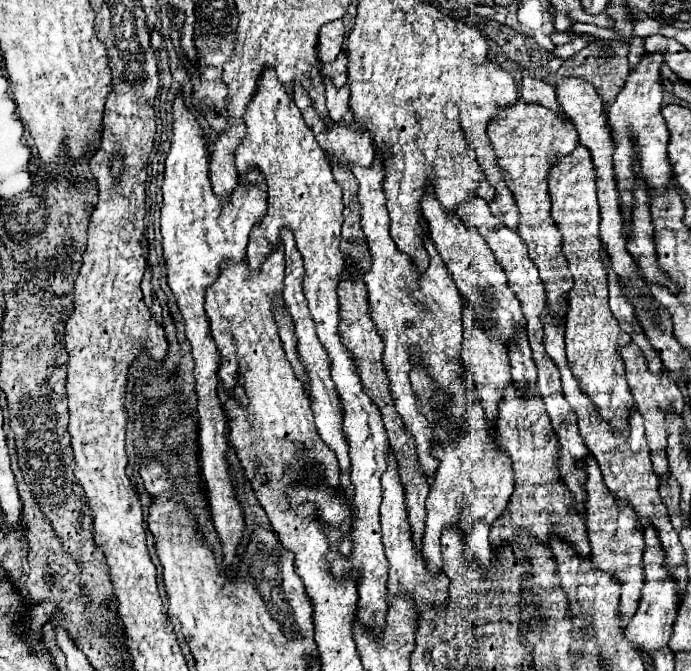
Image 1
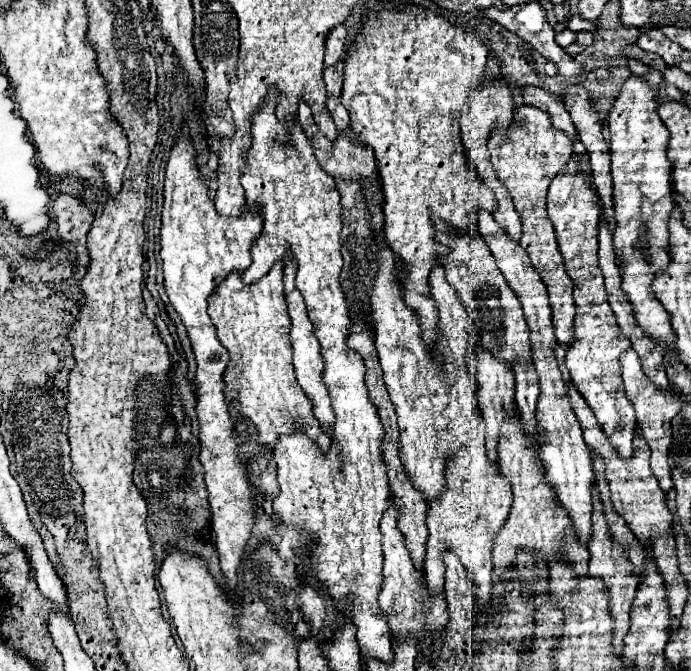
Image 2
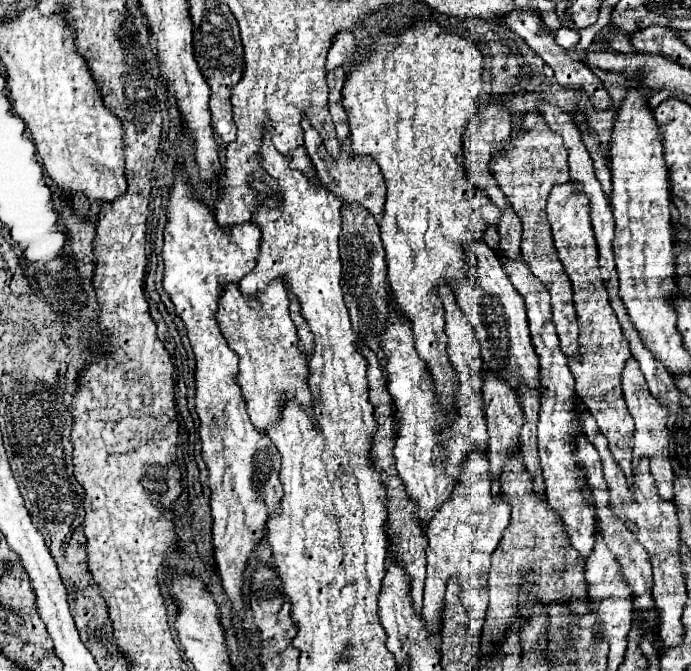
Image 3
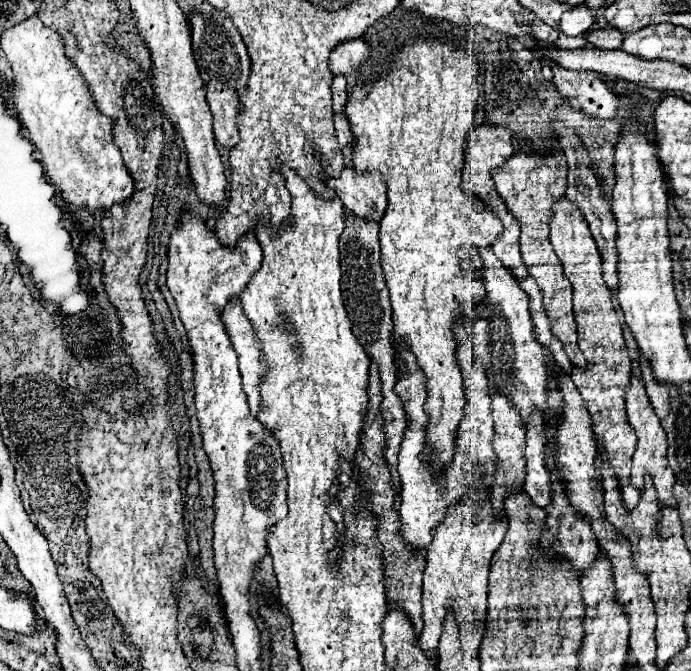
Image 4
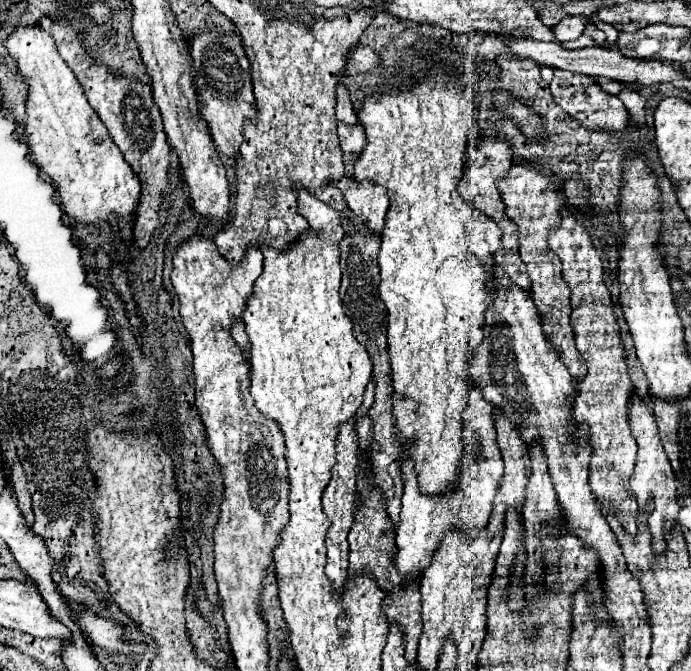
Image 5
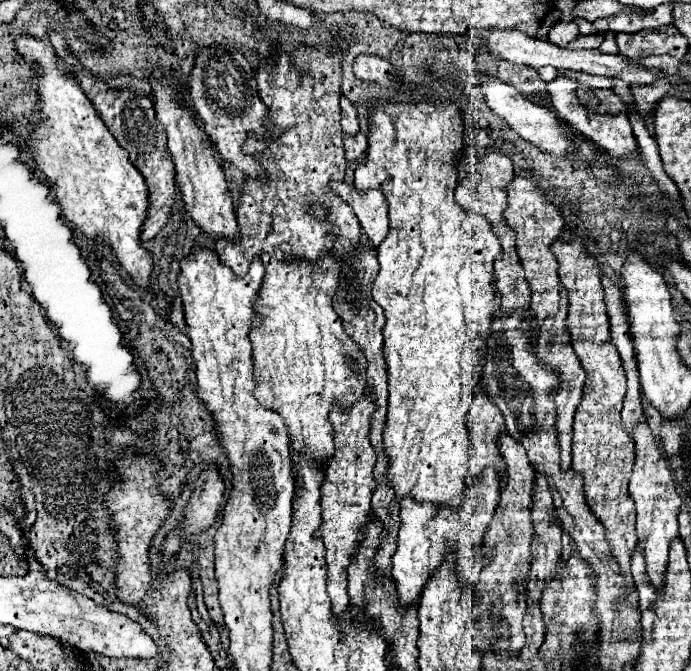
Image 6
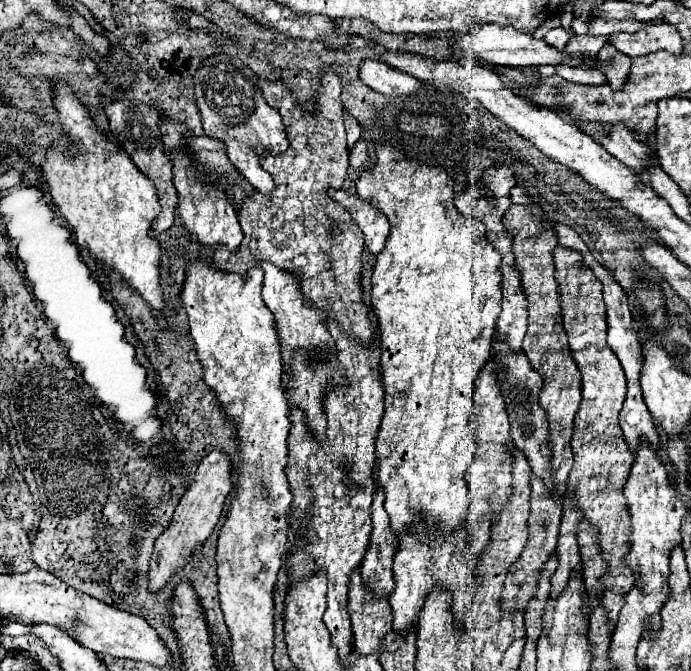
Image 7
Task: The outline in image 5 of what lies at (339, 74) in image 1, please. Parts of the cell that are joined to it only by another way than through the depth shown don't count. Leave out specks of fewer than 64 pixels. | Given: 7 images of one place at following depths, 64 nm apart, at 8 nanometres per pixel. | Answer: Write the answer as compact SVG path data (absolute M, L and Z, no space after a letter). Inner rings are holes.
M338 82L336 86L336 116L340 122L346 122L346 124L356 124L356 114L354 114L354 106L350 102L350 94L348 90L344 88L342 82Z

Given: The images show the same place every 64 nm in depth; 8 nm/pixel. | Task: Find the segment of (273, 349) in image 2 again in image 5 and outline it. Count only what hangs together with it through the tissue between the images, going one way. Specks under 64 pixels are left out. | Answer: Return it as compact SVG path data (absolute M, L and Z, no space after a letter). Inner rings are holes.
M236 320L236 322L232 324L232 338L234 338L234 342L242 348L246 362L250 362L250 360L248 360L248 332L246 332L242 320Z

